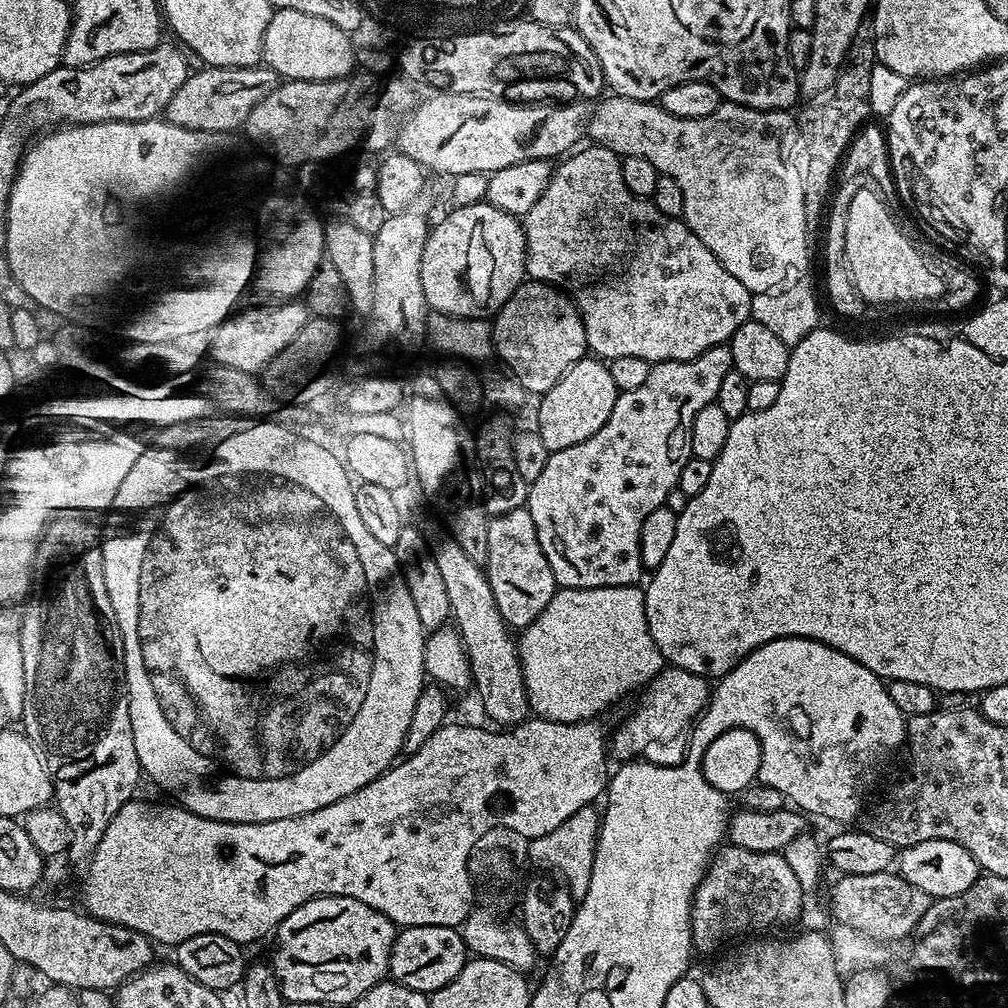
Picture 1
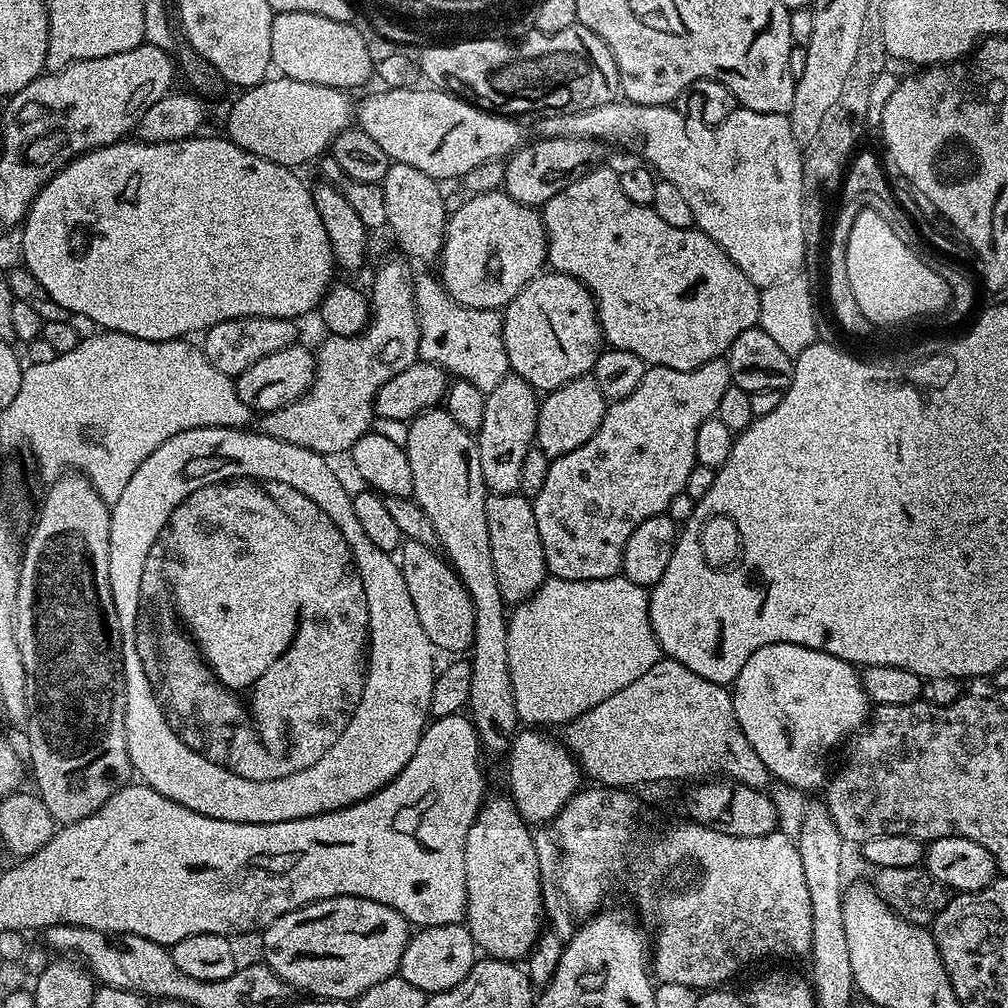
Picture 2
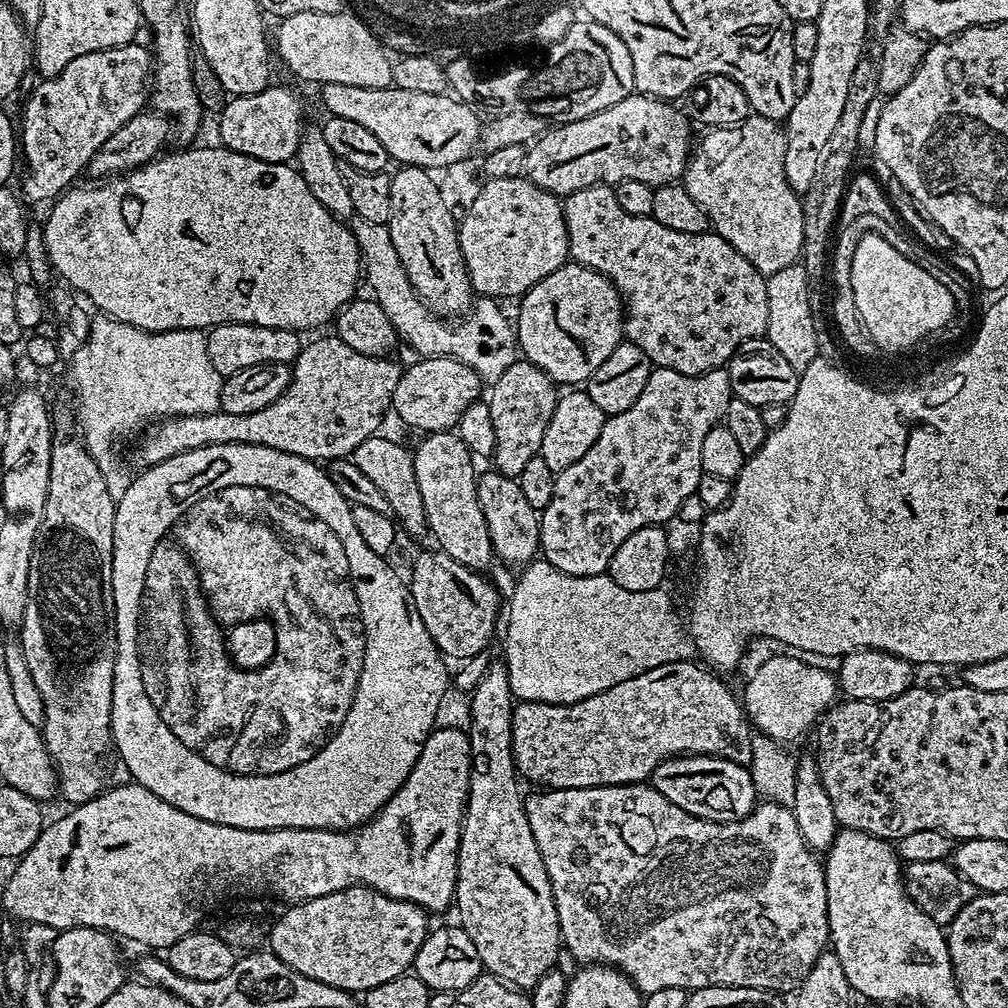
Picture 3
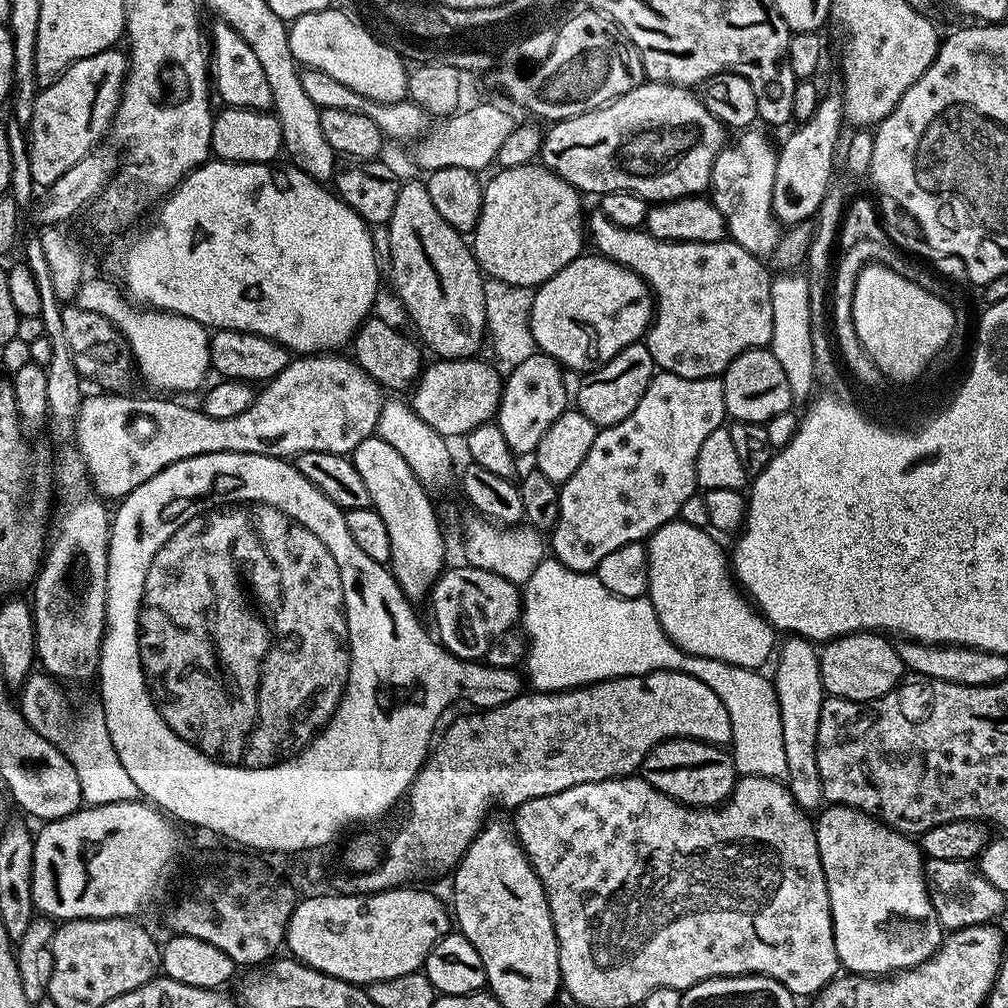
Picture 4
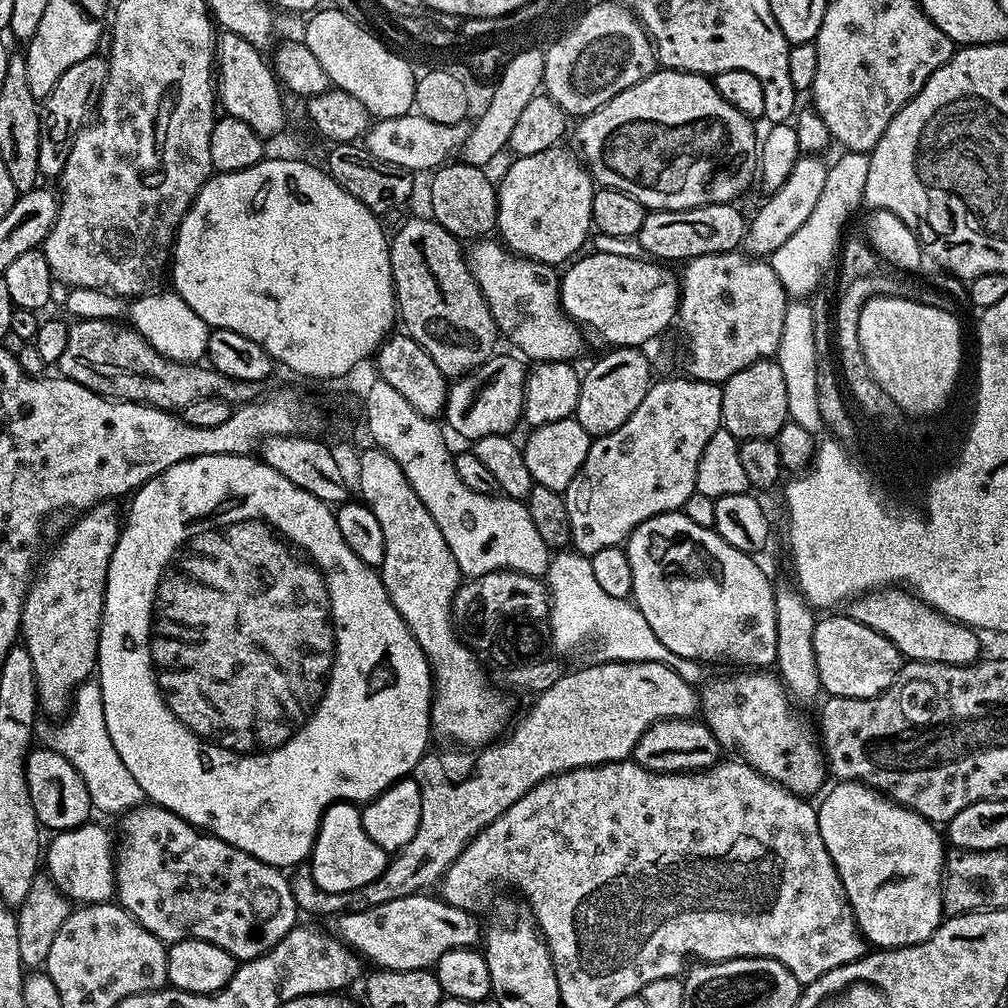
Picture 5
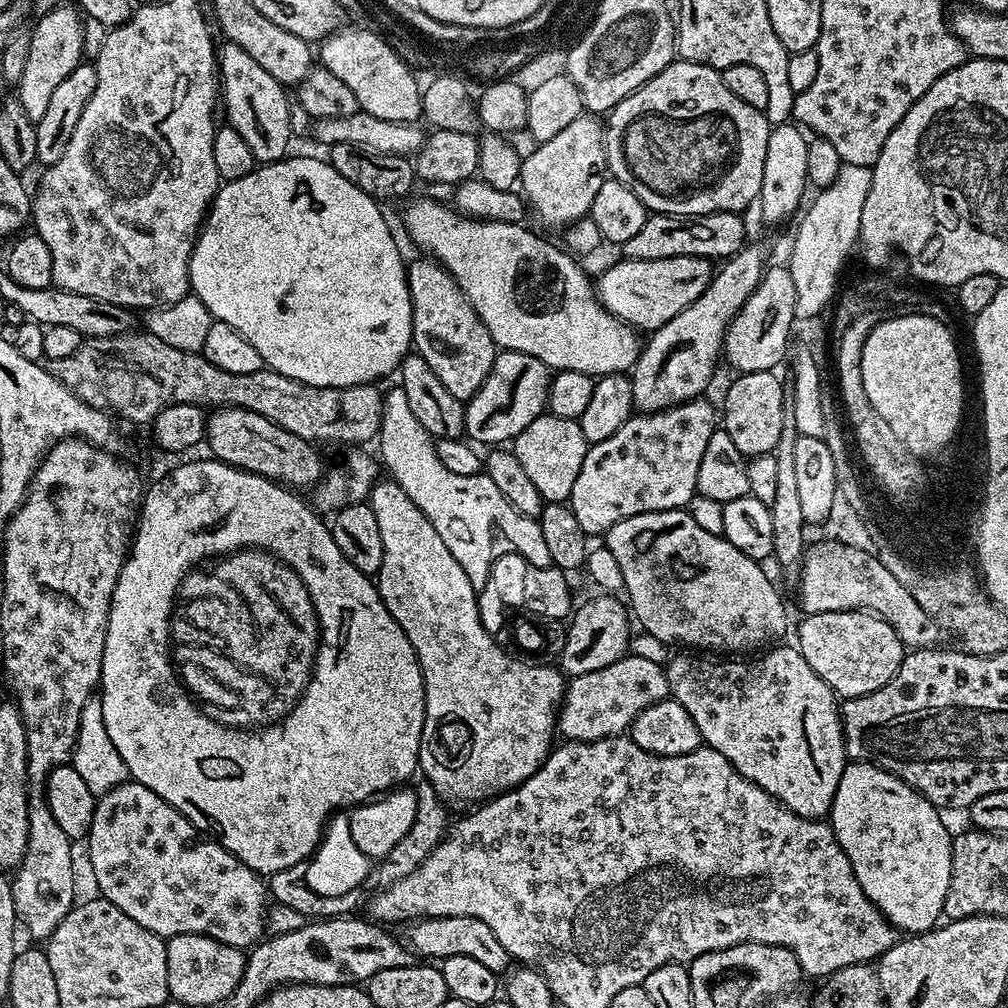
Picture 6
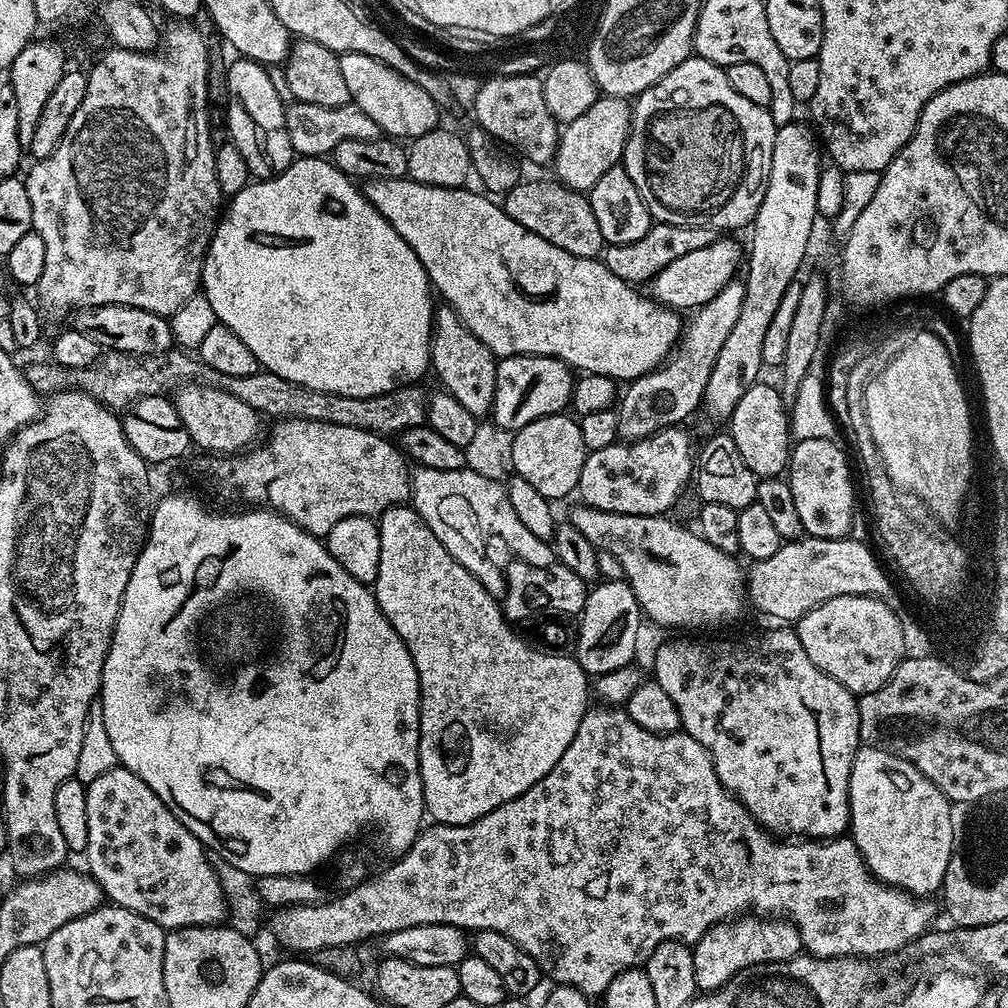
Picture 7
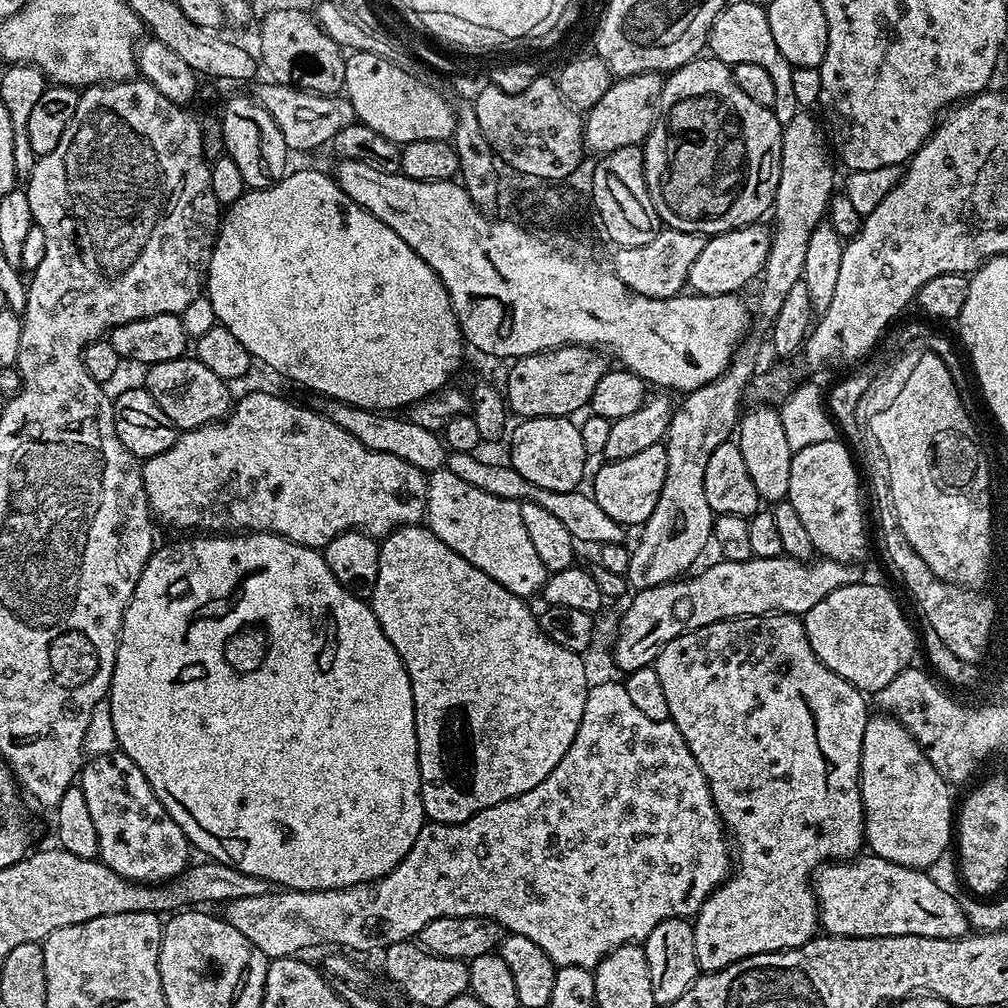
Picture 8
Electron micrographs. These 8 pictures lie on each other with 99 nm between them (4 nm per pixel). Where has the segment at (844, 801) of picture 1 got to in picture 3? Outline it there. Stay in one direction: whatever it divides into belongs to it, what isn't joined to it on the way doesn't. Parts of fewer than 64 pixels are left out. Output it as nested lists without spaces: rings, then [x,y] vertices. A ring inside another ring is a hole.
[[[784,654],[788,656],[772,656],[765,664],[760,664],[756,668],[756,673],[748,680],[746,688],[746,716],[754,725],[757,733],[769,736],[779,744],[792,746],[795,740],[800,740],[804,735],[811,733],[820,723],[821,716],[837,703],[838,700],[838,680],[824,668],[819,668],[819,663],[809,662],[796,654]]]

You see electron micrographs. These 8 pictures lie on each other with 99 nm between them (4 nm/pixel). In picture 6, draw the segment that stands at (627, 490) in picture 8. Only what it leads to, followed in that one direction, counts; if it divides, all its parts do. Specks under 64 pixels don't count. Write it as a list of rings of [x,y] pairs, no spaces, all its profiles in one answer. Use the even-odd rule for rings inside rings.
[[[699,398],[697,400],[688,400],[685,404],[675,404],[672,408],[667,408],[661,412],[646,412],[643,414],[633,415],[632,419],[627,420],[621,428],[610,438],[589,447],[586,458],[582,462],[582,470],[578,470],[578,479],[574,481],[574,490],[570,507],[574,518],[578,518],[578,526],[589,536],[598,537],[610,530],[615,523],[621,522],[622,519],[630,518],[631,515],[646,514],[652,511],[674,511],[676,509],[687,509],[692,497],[697,494],[696,483],[698,482],[698,466],[702,466],[702,454],[706,454],[706,442],[710,442],[710,434],[717,431],[718,412],[707,404],[707,399]]]

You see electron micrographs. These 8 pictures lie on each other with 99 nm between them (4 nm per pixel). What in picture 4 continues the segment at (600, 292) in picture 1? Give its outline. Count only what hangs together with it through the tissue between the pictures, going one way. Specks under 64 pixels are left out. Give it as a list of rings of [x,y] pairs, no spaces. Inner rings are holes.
[[[598,210],[587,217],[586,232],[599,255],[626,266],[652,289],[654,315],[648,326],[646,343],[659,371],[678,374],[682,378],[720,378],[730,362],[747,348],[771,345],[774,334],[774,306],[770,298],[772,276],[764,269],[765,261],[761,257],[752,256],[731,238],[718,242],[659,240],[647,230],[618,226]]]

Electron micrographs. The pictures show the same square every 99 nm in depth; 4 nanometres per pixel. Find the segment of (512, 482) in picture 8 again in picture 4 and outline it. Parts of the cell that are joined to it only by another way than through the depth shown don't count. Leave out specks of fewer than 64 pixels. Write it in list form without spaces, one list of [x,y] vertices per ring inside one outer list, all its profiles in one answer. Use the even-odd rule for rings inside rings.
[[[677,518],[670,523],[663,524],[662,527],[649,536],[646,544],[648,549],[648,590],[646,594],[655,608],[655,612],[658,614],[659,621],[662,622],[662,628],[666,630],[666,634],[680,649],[684,649],[688,653],[692,653],[698,657],[718,658],[720,661],[730,662],[731,665],[742,666],[746,669],[761,669],[765,667],[764,664],[769,660],[771,654],[773,657],[775,653],[778,642],[778,639],[776,640],[776,630],[741,592],[741,589],[737,586],[735,579],[731,575],[730,562],[725,551],[723,554],[721,548],[706,533],[708,532]]]

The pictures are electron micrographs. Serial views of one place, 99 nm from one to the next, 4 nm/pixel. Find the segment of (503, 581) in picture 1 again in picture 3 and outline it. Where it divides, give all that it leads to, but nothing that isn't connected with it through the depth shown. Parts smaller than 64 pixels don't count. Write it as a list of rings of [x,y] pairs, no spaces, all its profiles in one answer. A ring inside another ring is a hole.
[[[481,471],[476,478],[476,489],[478,490],[478,506],[482,506],[482,514],[486,518],[486,526],[490,530],[490,542],[492,550],[499,563],[509,566],[527,566],[537,559],[540,552],[540,518],[538,510],[526,502],[522,494],[522,486],[519,479],[511,476],[503,476],[498,471]]]

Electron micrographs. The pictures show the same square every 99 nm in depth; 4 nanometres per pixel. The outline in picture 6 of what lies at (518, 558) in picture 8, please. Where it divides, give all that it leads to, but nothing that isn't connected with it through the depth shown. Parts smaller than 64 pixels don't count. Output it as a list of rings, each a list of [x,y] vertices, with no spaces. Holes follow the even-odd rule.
[[[400,386],[384,392],[384,417],[379,444],[379,459],[382,464],[384,459],[388,467],[387,475],[396,480],[398,486],[410,494],[414,506],[418,506],[418,510],[430,518],[430,526],[438,530],[442,542],[446,542],[450,554],[458,558],[458,566],[466,570],[466,578],[470,578],[477,590],[486,586],[492,563],[498,555],[496,536],[501,536],[511,551],[528,559],[534,566],[553,567],[539,519],[514,510],[514,506],[506,502],[502,490],[490,482],[487,474],[467,476],[446,470],[446,466],[442,466],[442,458],[438,458],[436,453],[436,440],[415,418],[409,399]]]

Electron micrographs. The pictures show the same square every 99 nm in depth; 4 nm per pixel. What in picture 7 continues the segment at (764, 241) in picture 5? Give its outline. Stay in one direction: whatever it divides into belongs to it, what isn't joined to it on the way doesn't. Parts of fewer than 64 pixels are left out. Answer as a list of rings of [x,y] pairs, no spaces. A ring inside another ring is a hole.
[[[739,279],[731,280],[726,286],[722,286],[722,290],[718,290],[718,294],[714,294],[708,304],[695,309],[689,315],[692,316],[689,320],[687,317],[682,335],[667,360],[653,372],[647,372],[646,375],[631,381],[625,387],[625,392],[623,389],[616,408],[619,439],[626,442],[641,440],[655,432],[683,425],[683,420],[690,419],[695,414],[696,407],[701,407],[715,359],[725,345],[730,330],[738,322],[743,292],[744,286]]]

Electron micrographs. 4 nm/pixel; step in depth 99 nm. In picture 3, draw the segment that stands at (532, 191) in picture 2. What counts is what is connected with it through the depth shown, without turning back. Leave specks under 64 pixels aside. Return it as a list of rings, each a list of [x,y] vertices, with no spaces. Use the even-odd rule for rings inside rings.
[[[633,94],[593,116],[552,126],[556,128],[549,127],[544,135],[538,140],[533,140],[527,149],[523,175],[530,183],[561,198],[574,190],[582,190],[595,184],[615,186],[618,182],[626,182],[626,178],[646,182],[654,189],[659,188],[661,184],[677,183],[688,166],[694,140],[692,144],[693,125],[689,117],[681,109],[680,113],[676,107],[675,103],[658,100],[655,96]]]

